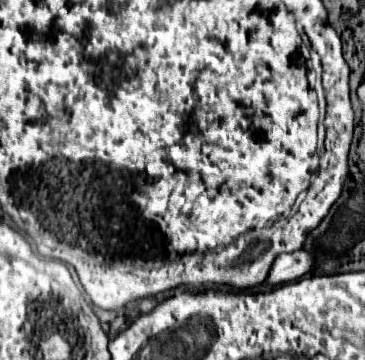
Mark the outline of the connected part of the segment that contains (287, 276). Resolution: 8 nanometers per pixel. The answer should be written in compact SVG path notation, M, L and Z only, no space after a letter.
M299 249L293 253L283 253L275 259L271 273L267 277L267 283L271 285L281 285L281 283L289 283L289 281L297 281L299 277L303 277L305 273L309 273L315 265L313 253Z

